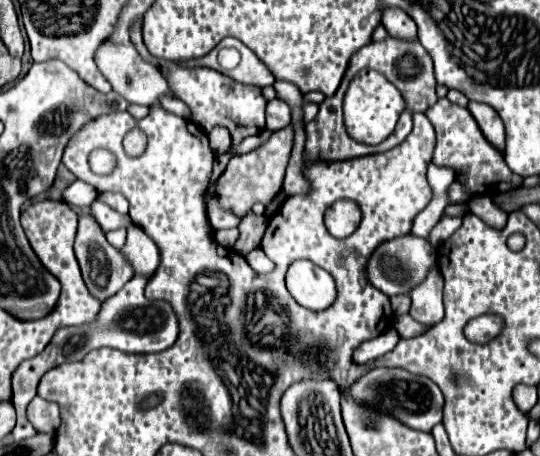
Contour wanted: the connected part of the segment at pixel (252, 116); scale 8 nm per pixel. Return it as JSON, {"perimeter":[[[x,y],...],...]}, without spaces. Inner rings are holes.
{"perimeter":[[[136,23],[132,27],[132,43],[136,45],[138,53],[154,63],[162,73],[164,77],[168,79],[170,83],[170,89],[172,93],[182,99],[190,111],[192,111],[192,121],[198,123],[206,133],[216,127],[216,125],[224,125],[230,129],[230,135],[232,135],[232,143],[240,143],[244,137],[248,135],[258,135],[264,131],[264,115],[266,115],[266,97],[262,95],[262,89],[260,87],[254,87],[254,85],[244,85],[244,83],[238,83],[234,79],[230,79],[228,75],[220,73],[220,71],[214,71],[214,69],[204,69],[204,67],[198,67],[198,69],[182,69],[178,67],[176,63],[172,61],[164,61],[164,59],[158,59],[152,57],[146,49],[146,45],[142,43],[142,31],[140,31],[140,23]]]}

